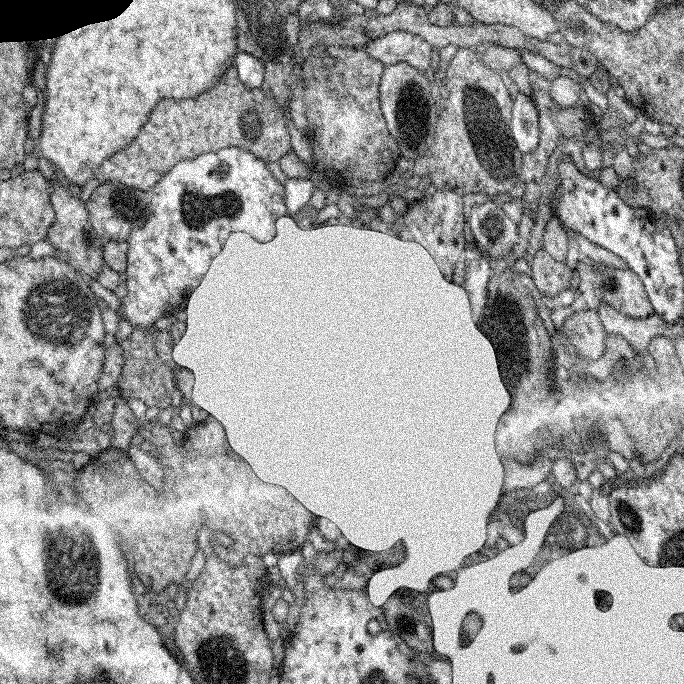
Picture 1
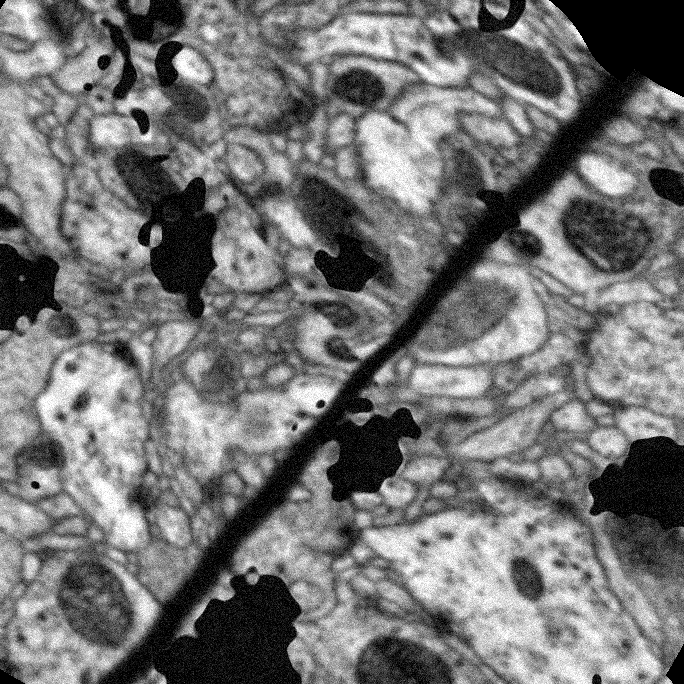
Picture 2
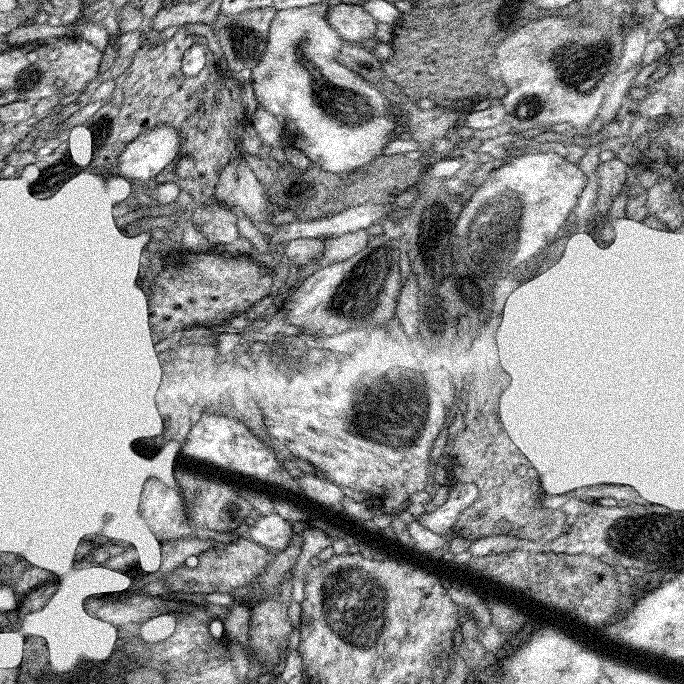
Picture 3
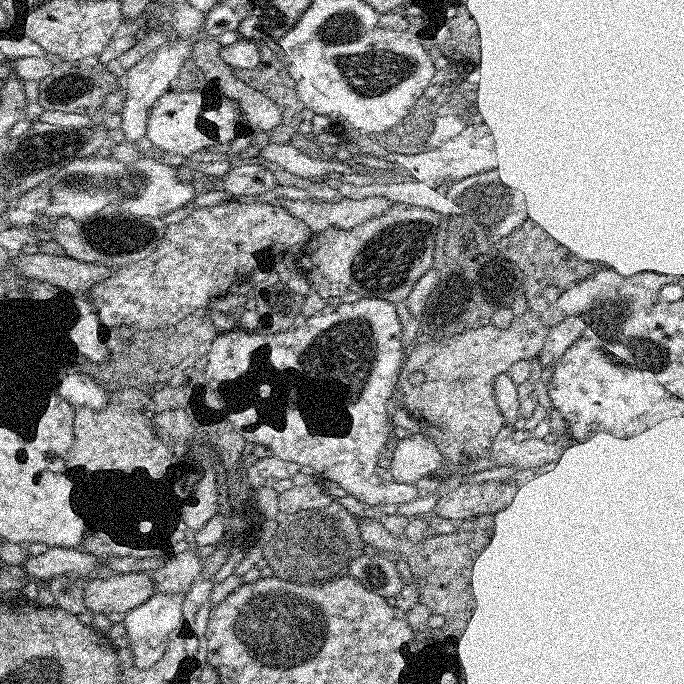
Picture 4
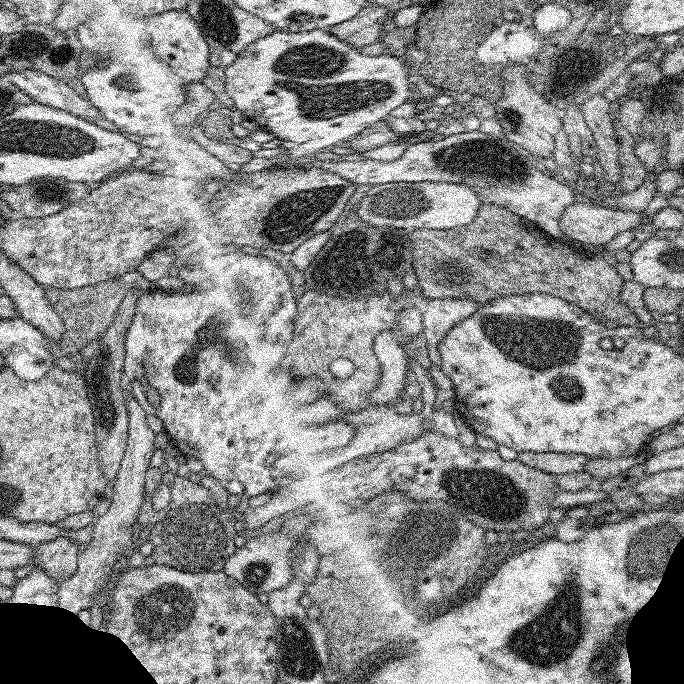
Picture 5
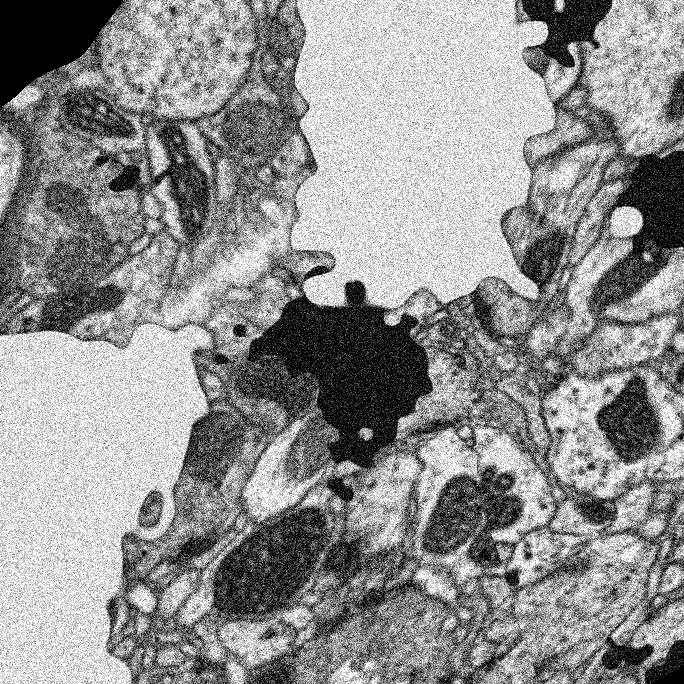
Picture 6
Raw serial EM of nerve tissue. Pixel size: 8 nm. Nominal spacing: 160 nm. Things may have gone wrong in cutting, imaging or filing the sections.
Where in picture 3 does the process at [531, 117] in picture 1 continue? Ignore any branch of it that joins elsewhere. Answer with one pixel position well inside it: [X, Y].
[144, 158]

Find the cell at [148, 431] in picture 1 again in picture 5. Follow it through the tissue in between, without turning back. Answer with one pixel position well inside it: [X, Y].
[322, 328]

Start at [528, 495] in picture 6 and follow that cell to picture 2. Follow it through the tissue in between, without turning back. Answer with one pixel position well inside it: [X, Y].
[402, 160]

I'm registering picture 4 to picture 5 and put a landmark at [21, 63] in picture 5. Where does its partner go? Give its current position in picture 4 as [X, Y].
[62, 106]

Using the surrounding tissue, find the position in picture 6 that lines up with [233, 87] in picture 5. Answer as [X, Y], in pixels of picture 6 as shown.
[530, 458]

